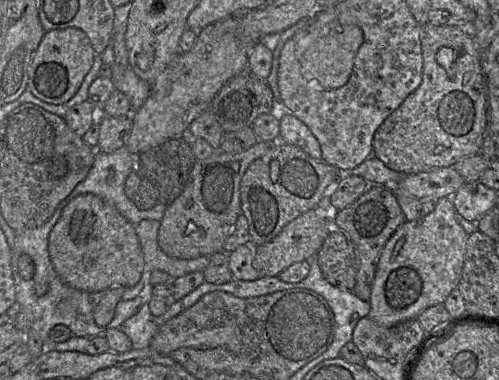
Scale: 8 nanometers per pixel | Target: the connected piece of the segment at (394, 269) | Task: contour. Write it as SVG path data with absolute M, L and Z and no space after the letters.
M452 197L439 199L436 208L417 220L405 220L389 238L379 256L371 296L368 317L382 327L393 327L401 322L416 319L427 308L443 304L450 292L457 288L464 266L469 235L456 220Z

